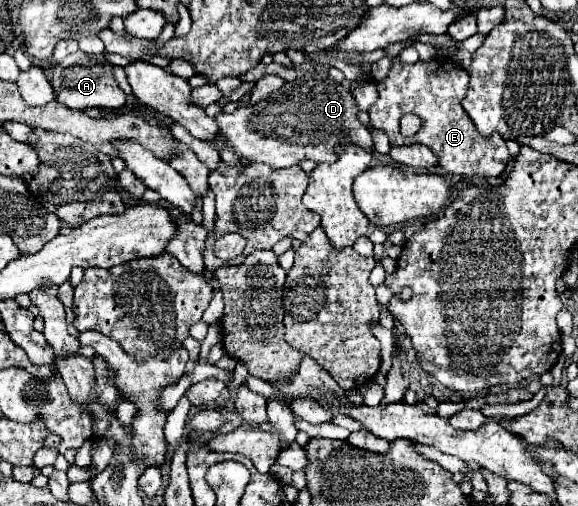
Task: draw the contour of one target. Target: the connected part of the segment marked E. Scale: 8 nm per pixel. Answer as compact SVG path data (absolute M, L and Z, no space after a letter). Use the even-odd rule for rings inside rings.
M394 57L388 75L380 83L376 83L376 87L378 101L368 109L368 127L384 131L390 137L392 147L406 145L410 141L422 143L438 155L440 167L444 167L448 173L464 177L498 177L506 169L510 159L506 141L500 135L482 137L460 105L468 91L468 73L452 59L432 57L428 61L420 59L414 65L404 65L398 57ZM406 113L414 113L422 119L420 131L410 139L400 135L400 117Z

